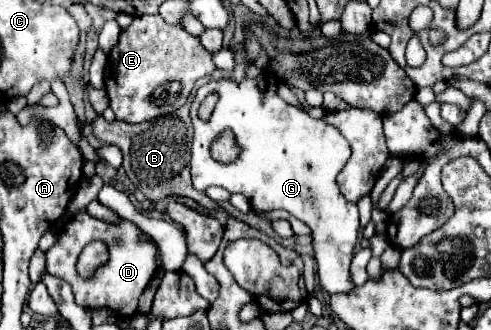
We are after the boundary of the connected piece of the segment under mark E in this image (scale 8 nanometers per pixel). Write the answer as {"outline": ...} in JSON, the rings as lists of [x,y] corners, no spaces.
{"outline":[[[136,16],[108,54],[104,84],[116,118],[138,124],[178,110],[188,100],[196,80],[214,70],[212,56],[182,26],[166,24],[160,16]]]}

